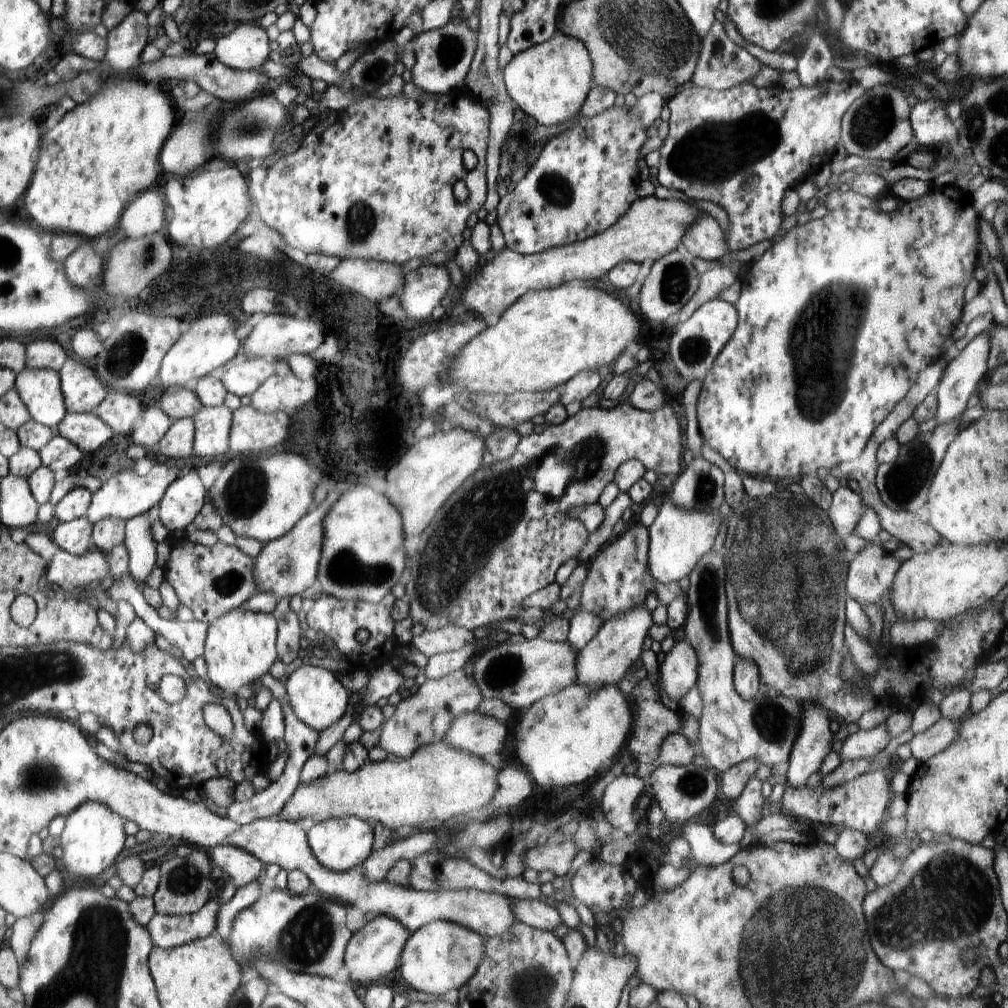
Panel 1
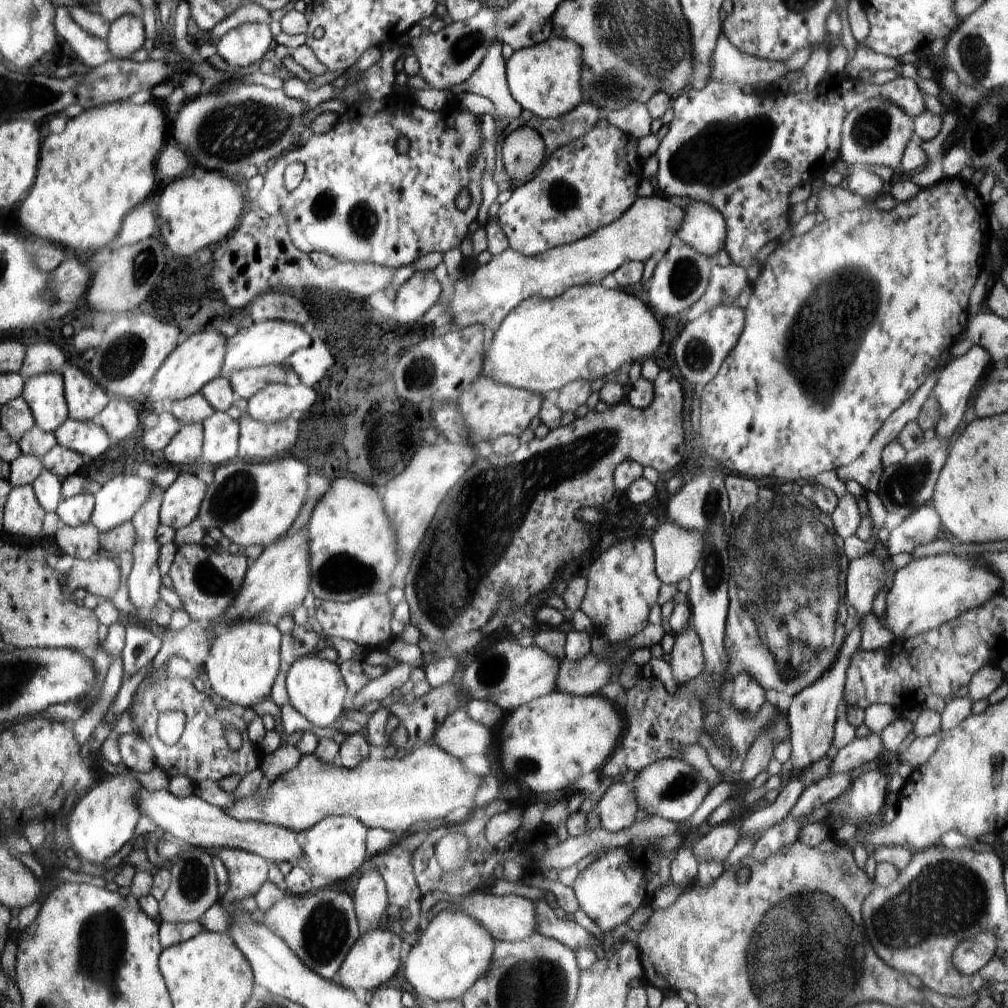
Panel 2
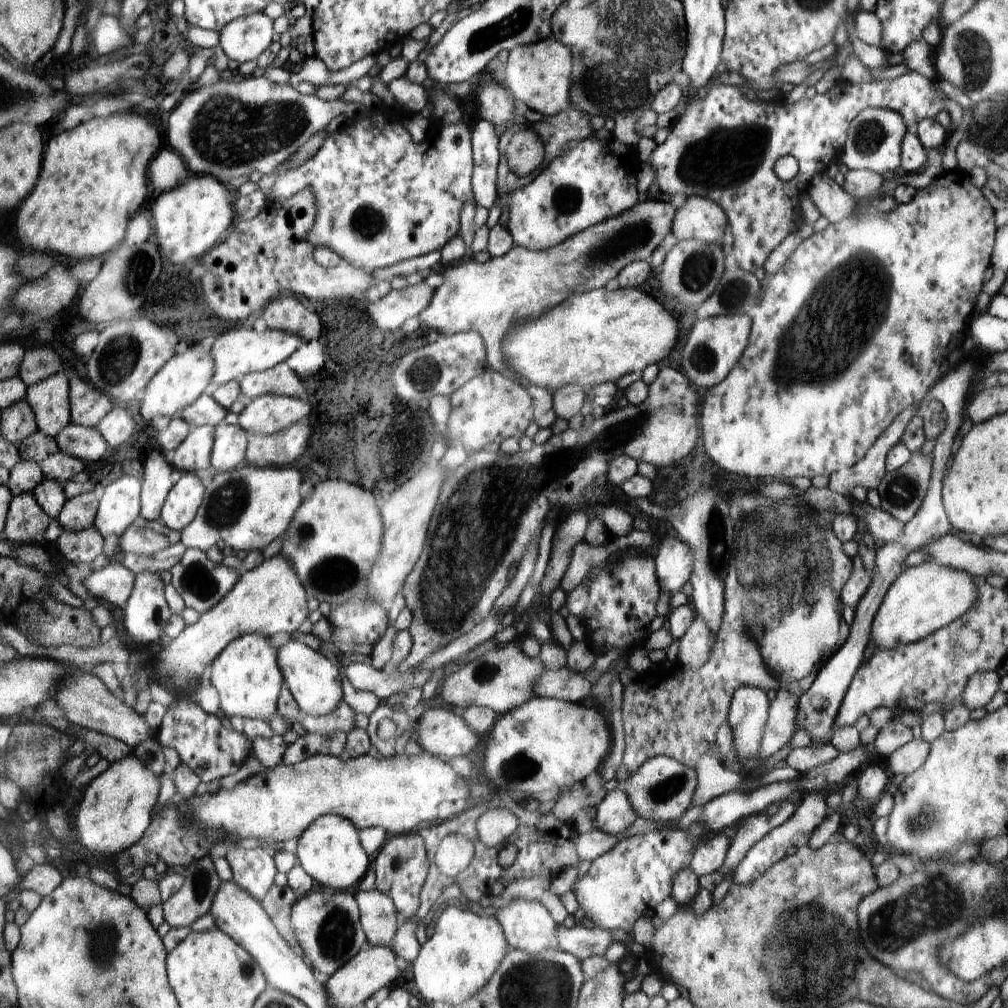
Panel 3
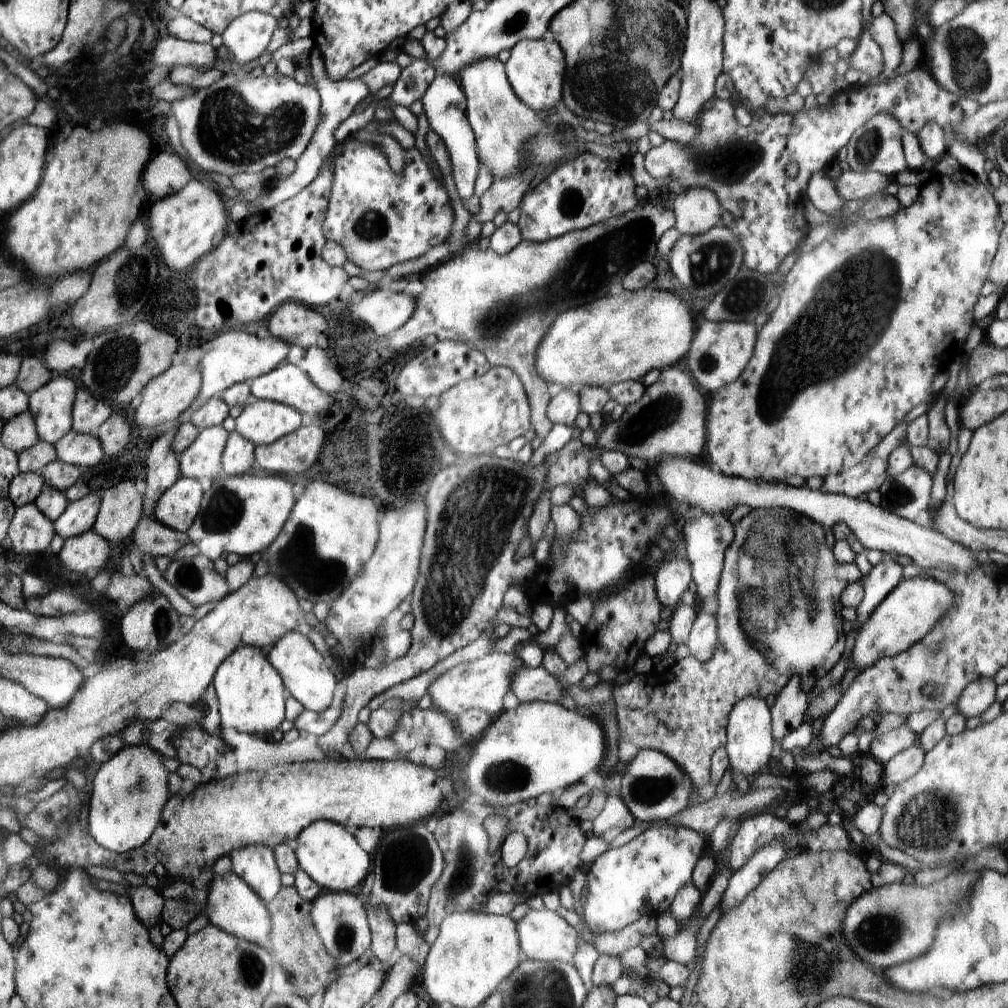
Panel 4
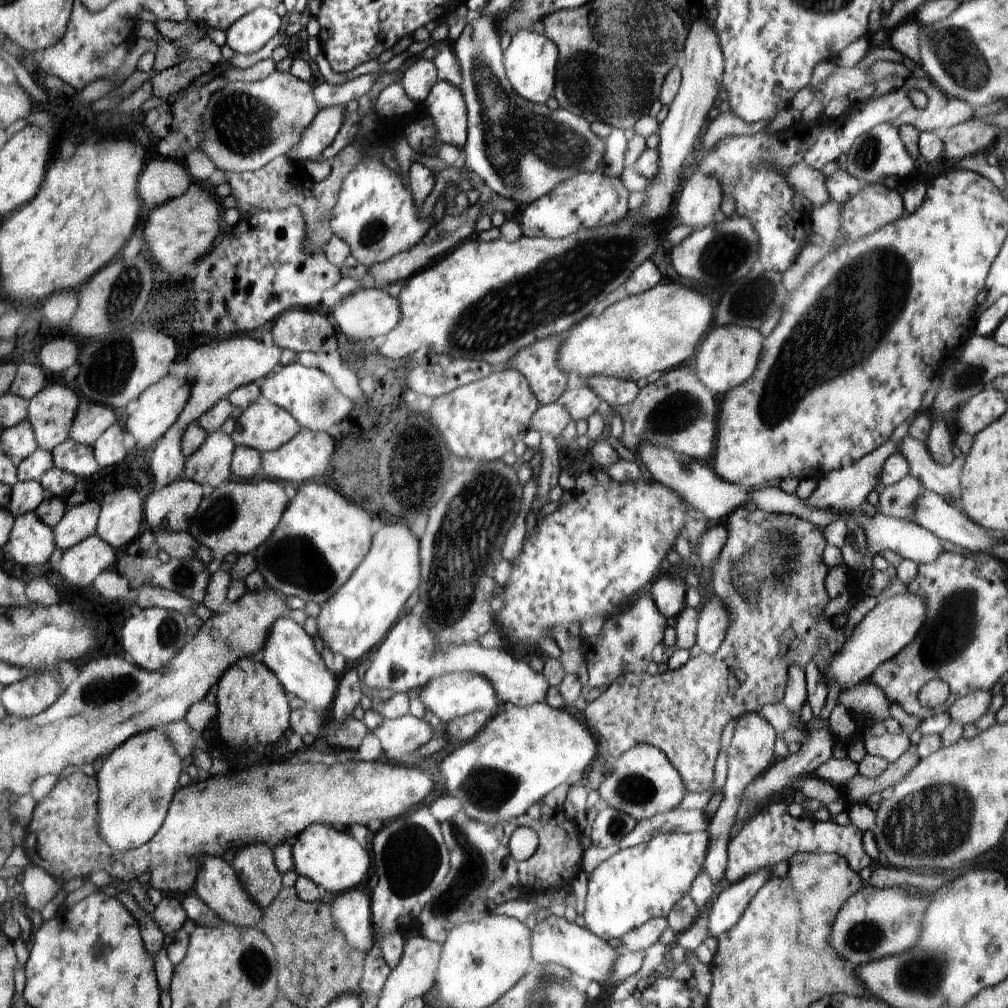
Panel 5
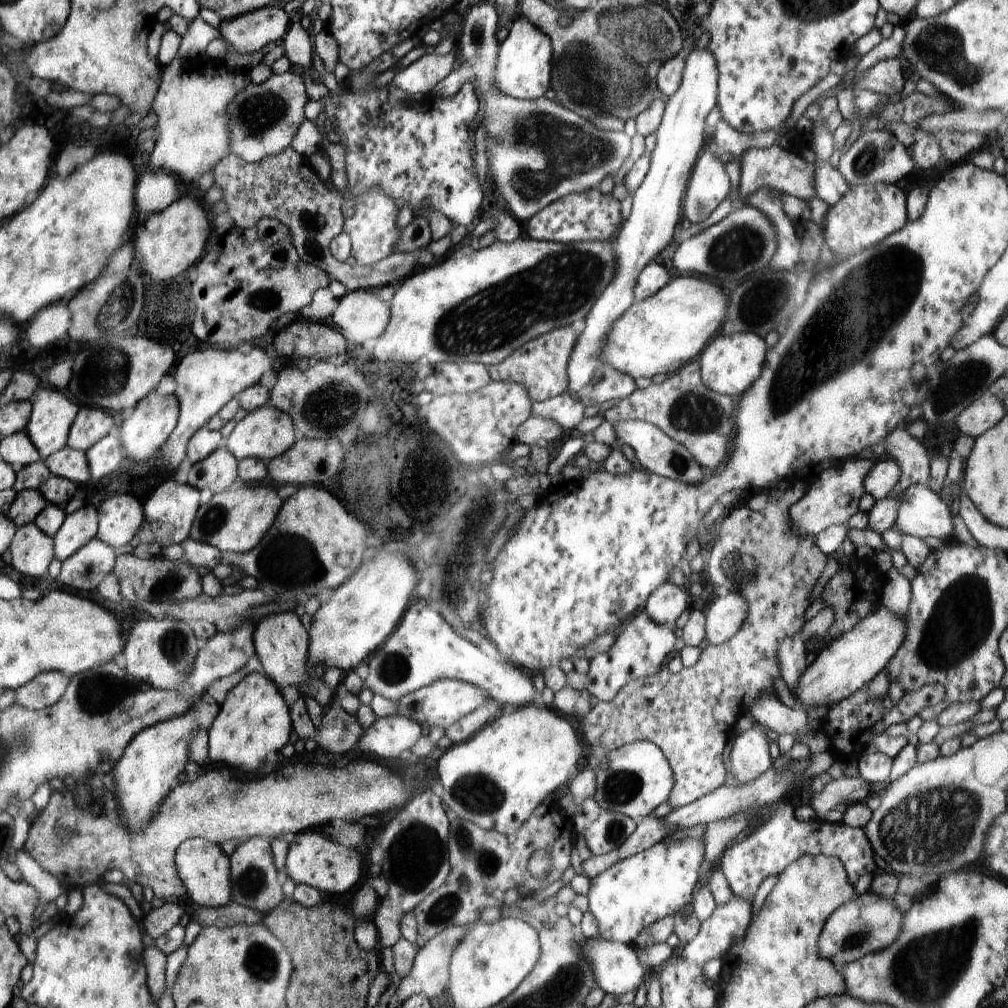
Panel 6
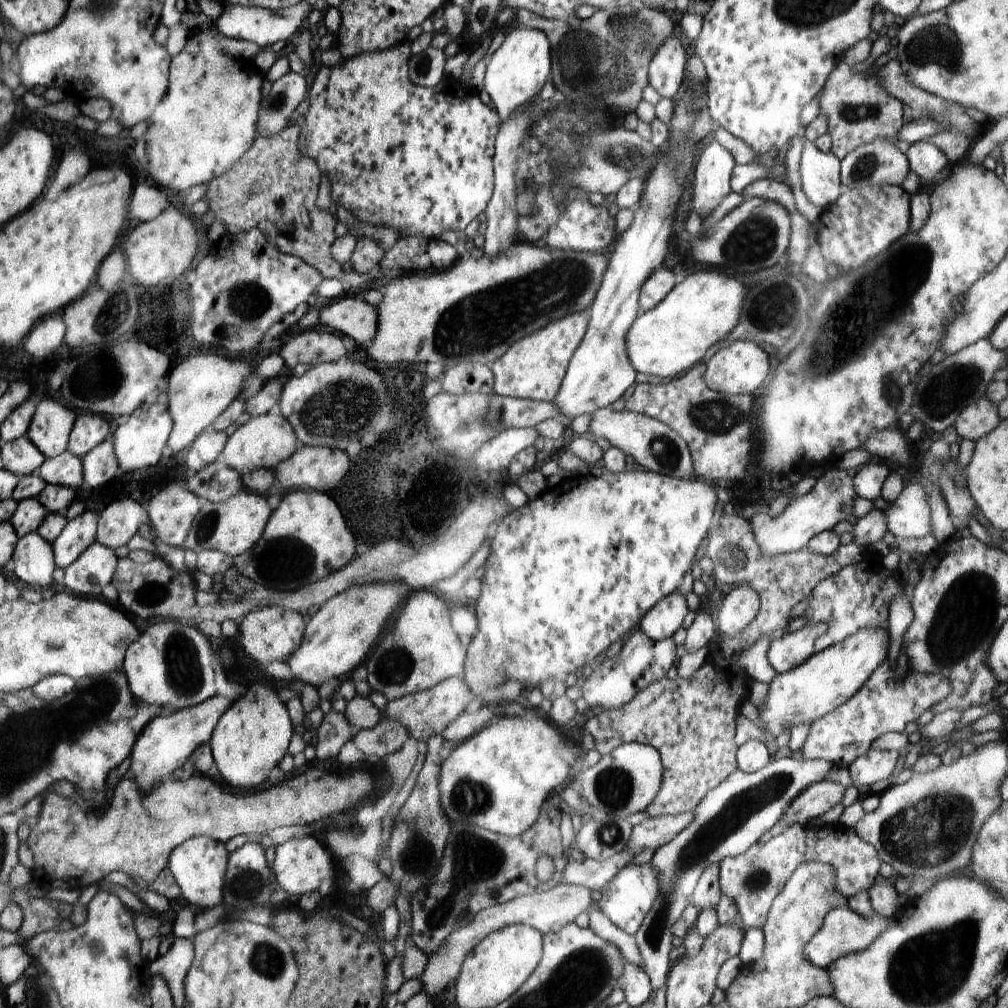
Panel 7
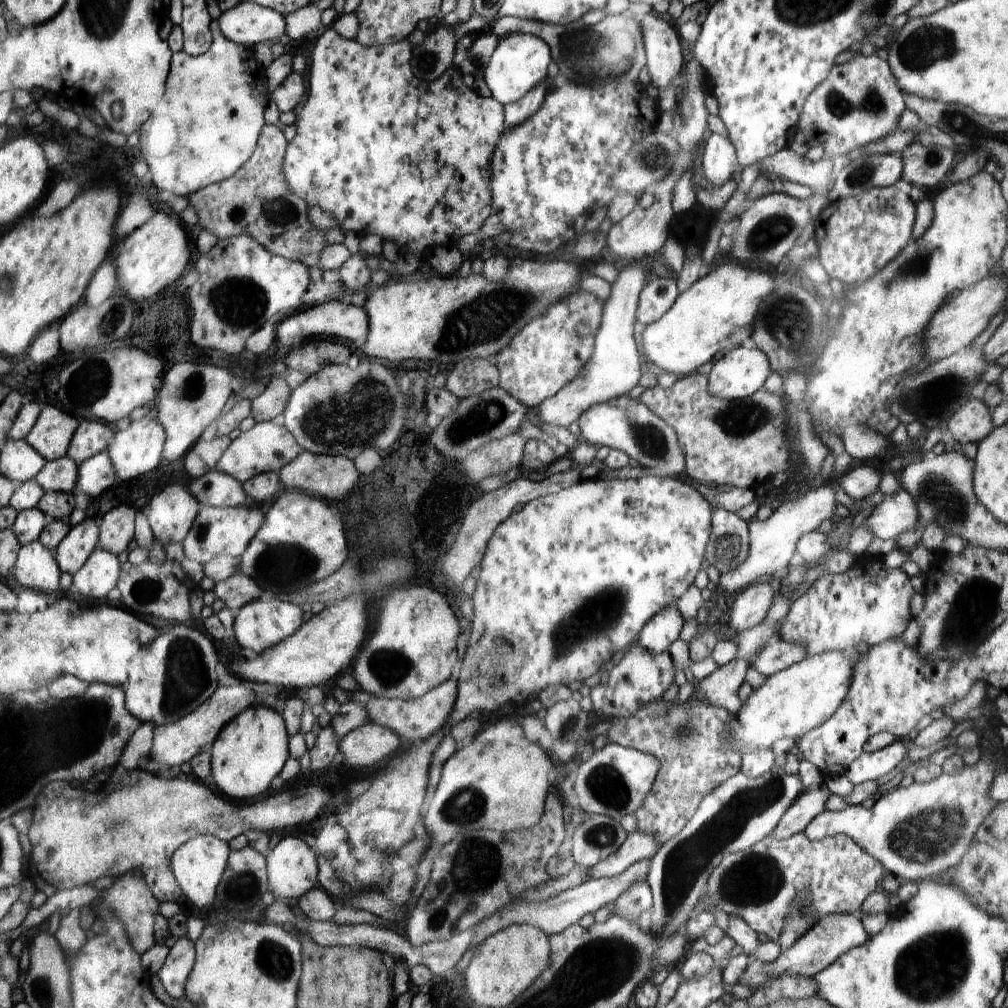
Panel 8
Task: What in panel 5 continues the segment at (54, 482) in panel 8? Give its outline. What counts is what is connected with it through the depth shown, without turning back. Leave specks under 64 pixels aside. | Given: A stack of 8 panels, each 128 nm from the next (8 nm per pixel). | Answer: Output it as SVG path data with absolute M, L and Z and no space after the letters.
M72 438L55 448L52 454L54 454L56 467L76 474L76 476L82 478L83 476L92 476L100 470L95 446L80 444Z

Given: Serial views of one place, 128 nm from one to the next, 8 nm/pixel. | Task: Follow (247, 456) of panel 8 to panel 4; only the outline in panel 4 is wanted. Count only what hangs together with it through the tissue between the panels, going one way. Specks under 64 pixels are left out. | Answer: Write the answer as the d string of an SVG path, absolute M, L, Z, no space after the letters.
M258 399L235 418L235 431L254 445L272 444L302 424L301 412L281 402Z

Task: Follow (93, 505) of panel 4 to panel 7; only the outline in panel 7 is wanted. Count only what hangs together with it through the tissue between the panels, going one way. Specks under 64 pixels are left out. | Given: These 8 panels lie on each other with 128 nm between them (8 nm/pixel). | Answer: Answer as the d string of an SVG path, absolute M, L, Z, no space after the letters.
M86 511L80 518L69 521L62 536L53 544L58 566L70 568L97 540L98 516L94 512Z

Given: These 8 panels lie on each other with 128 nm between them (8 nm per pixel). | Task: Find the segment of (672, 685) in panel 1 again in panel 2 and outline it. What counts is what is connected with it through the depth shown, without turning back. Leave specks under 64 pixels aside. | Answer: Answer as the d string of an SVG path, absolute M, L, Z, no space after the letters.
M690 625L681 635L675 635L669 664L679 686L702 675L705 670L705 652L701 637L694 630L694 626Z

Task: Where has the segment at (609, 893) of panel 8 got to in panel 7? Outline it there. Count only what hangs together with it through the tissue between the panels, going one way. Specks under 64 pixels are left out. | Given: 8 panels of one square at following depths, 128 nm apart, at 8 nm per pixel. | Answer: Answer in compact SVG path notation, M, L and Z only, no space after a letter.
M560 883L546 890L546 892L535 892L534 894L522 895L512 899L511 901L490 906L480 910L474 920L464 928L453 930L444 938L442 946L429 955L428 964L424 968L424 974L421 976L422 988L430 995L442 992L444 987L450 982L454 981L460 974L462 962L468 953L489 934L510 926L510 924L523 924L538 929L542 935L549 932L560 932L564 926L568 926L574 922L582 912L589 913L591 905L595 903L591 895L592 890L586 887Z

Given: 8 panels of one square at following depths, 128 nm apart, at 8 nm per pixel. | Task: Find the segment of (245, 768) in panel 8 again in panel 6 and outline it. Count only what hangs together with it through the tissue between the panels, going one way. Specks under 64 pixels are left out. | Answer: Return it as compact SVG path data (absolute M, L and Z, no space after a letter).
M248 674L227 694L216 722L210 728L210 758L217 765L228 766L230 762L230 766L238 766L250 774L250 770L256 770L266 760L266 754L278 754L288 742L290 730L290 710L276 684L266 675Z

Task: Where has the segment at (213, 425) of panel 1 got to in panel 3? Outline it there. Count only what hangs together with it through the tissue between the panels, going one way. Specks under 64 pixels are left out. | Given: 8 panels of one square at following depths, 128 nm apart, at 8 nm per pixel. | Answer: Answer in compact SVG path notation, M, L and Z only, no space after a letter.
M222 422L217 426L216 446L214 446L213 466L218 473L230 472L244 464L248 433L238 425Z

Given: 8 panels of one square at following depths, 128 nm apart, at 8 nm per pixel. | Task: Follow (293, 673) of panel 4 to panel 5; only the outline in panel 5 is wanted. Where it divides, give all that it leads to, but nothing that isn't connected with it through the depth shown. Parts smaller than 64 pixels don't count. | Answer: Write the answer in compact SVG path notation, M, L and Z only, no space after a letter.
M282 616L273 628L270 628L270 635L266 638L262 654L263 663L285 685L286 692L304 700L311 708L318 708L328 713L334 696L337 696L336 686L338 684L334 676L328 672L328 668L324 666L324 660L316 652L312 638L304 632L302 626L292 622L289 616Z

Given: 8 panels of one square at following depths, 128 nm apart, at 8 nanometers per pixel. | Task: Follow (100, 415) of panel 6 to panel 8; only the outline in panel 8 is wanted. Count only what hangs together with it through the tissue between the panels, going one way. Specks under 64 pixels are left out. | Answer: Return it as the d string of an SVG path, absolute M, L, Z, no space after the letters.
M81 419L81 427L77 430L69 455L78 464L85 463L86 460L106 452L116 435L115 427L103 420Z

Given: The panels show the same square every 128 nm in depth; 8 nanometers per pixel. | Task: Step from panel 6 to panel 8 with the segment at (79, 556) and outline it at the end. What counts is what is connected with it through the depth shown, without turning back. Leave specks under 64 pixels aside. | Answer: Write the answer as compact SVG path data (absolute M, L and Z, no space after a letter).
M99 546L88 564L74 575L74 582L86 596L109 598L109 594L119 588L122 573L123 563L118 555Z

